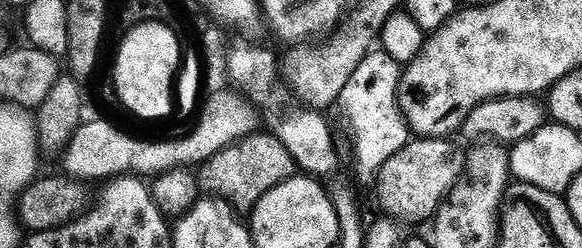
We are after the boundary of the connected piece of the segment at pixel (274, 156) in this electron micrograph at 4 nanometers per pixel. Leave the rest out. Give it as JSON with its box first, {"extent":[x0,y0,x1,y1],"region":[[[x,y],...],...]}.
{"extent":[201,133,297,209],"region":[[[256,133],[237,140],[217,153],[202,164],[201,171],[201,183],[206,190],[207,187],[211,190],[208,192],[218,193],[220,198],[226,199],[236,209],[254,209],[261,197],[269,193],[269,189],[277,189],[277,185],[296,178],[297,166],[293,154],[289,153],[276,134]]]}

